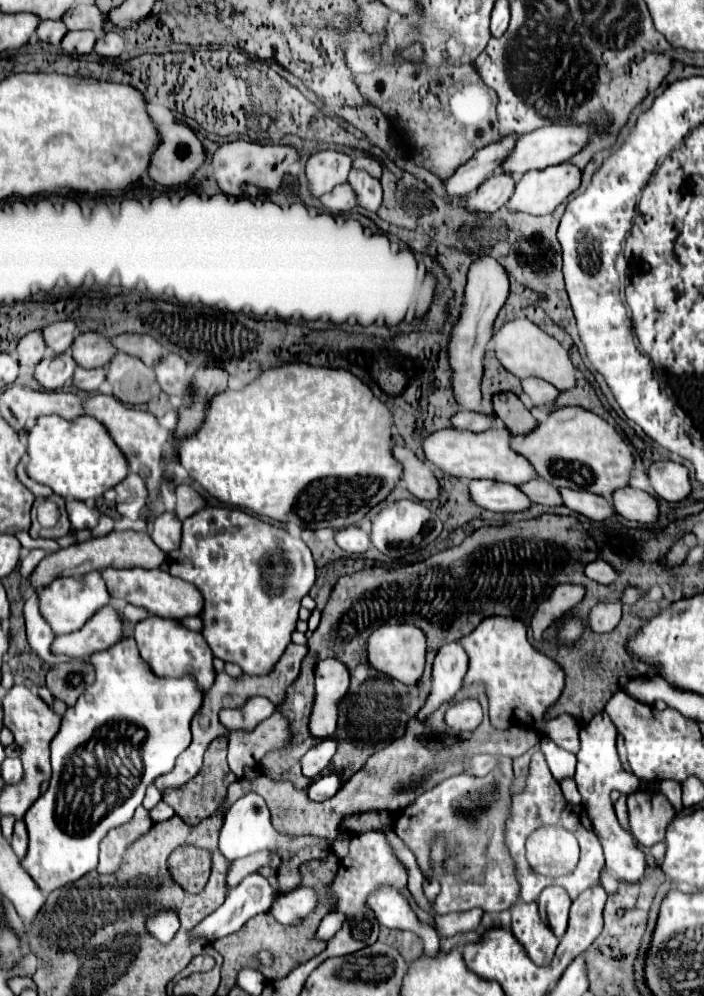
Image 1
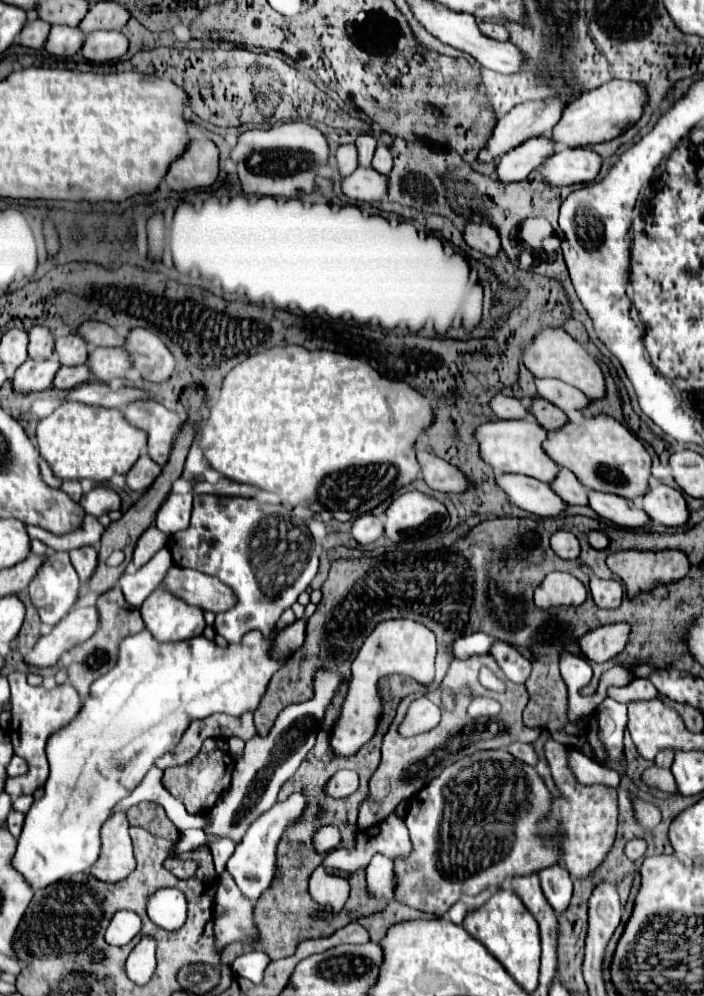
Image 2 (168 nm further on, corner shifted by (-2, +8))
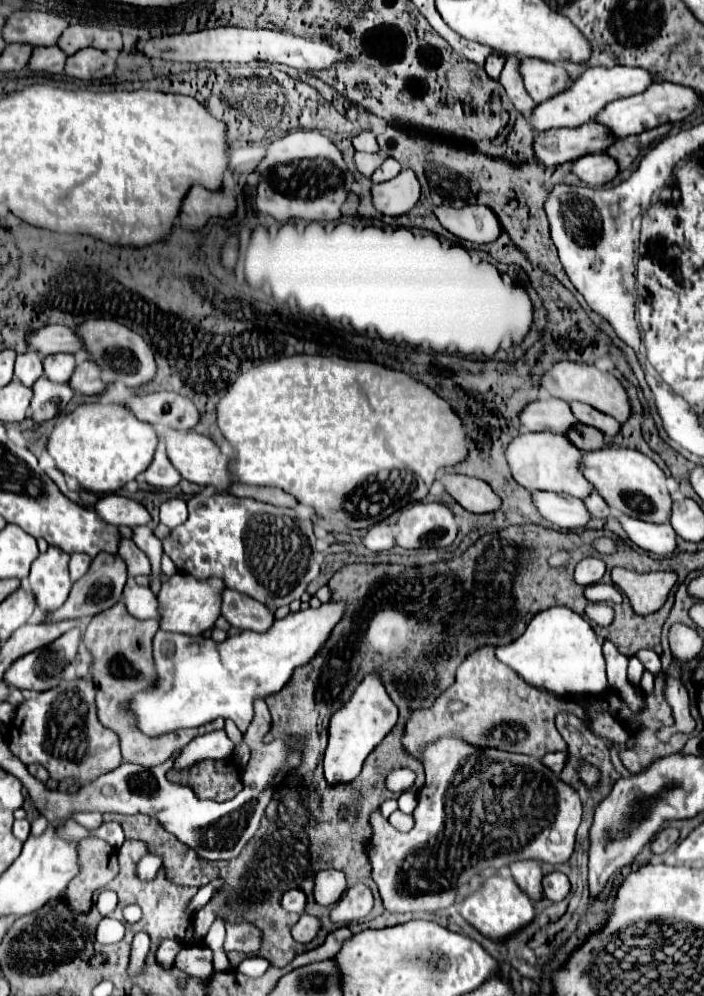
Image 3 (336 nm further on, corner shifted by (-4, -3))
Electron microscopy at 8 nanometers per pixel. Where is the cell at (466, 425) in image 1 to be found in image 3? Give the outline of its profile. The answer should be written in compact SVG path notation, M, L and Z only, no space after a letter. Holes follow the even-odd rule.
M542 398L526 404L520 410L520 424L528 432L552 432L552 434L564 434L568 426L576 424L576 418L572 418L570 406L564 400L556 398Z

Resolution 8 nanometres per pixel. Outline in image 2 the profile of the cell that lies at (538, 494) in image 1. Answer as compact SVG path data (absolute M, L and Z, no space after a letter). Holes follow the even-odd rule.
M560 469L558 477L552 483L552 489L568 503L568 505L588 505L588 487L584 487L572 471Z

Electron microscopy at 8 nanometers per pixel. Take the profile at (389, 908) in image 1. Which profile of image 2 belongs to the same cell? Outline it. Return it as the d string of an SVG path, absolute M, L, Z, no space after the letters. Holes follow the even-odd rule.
M374 855L374 859L368 863L366 869L368 889L374 897L384 897L388 903L394 901L394 871L392 871L392 859L386 859L384 855Z

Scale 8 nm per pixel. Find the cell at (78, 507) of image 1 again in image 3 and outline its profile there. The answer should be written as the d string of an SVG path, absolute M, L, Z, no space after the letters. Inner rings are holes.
M106 494L102 496L96 504L94 504L96 514L100 514L100 518L108 524L114 526L140 526L140 524L148 524L150 522L150 514L148 510L138 504L136 500L130 500L126 496L120 494Z

